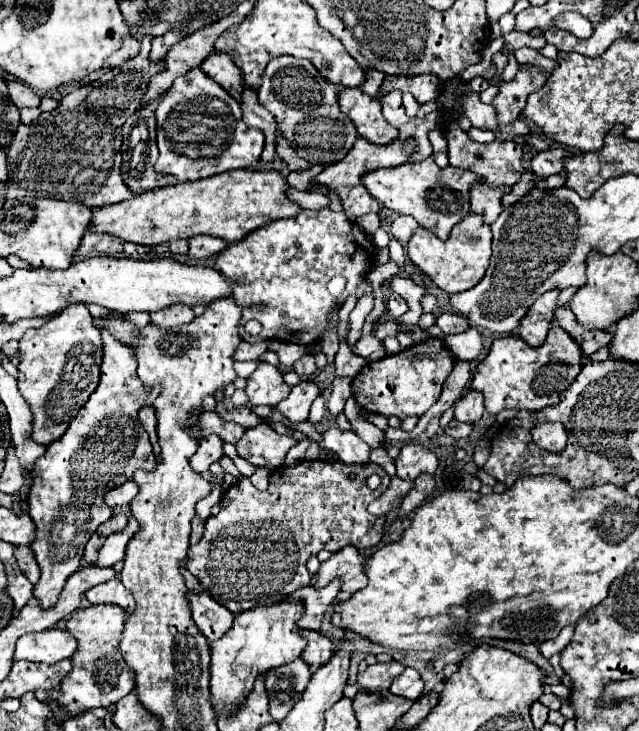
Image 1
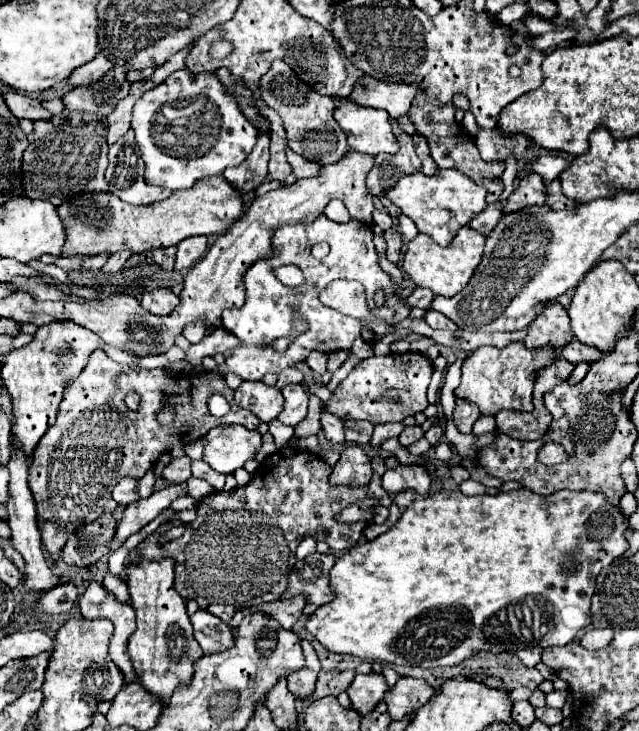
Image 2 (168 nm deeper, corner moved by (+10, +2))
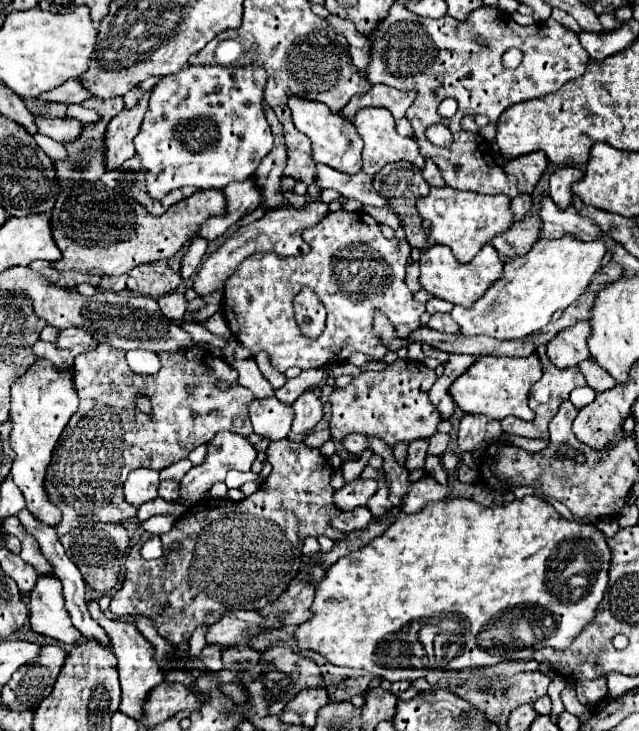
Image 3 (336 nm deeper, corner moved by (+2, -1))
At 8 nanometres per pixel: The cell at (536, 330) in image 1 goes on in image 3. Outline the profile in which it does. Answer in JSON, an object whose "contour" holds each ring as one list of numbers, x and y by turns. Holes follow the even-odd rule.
{"contour":[[576,323,574,327,560,331,550,343,548,343,548,357,558,369,576,367,584,359,592,359,588,351,588,335,592,335,590,323]]}

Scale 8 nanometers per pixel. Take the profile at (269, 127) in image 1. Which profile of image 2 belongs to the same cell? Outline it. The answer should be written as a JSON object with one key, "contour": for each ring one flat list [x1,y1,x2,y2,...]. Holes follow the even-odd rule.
{"contour":[[258,132,258,142,256,142,256,148,254,152,244,160,244,164,236,166,236,168,226,168,224,170,224,178,228,182,232,182,242,194,254,190,268,174,268,160,270,160,270,154,268,154,268,140,270,140,270,134,268,132]]}

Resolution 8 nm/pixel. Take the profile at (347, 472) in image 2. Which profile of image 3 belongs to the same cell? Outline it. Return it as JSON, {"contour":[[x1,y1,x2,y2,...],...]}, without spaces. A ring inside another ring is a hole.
{"contour":[[358,477,334,493,334,503,340,511,352,511,356,507,364,507,368,499,376,493,376,489,378,489,378,483,374,479]]}

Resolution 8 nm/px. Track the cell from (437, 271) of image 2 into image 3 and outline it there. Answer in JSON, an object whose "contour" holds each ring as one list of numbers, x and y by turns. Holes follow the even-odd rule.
{"contour":[[432,245,420,257,420,285,434,297,450,301,454,305,462,305,466,309,472,307,472,303,480,299,484,291,492,287,492,283,496,283,496,279,502,279,502,275,504,275,504,259,492,245,484,245,480,253,466,265,460,263,446,245]]}

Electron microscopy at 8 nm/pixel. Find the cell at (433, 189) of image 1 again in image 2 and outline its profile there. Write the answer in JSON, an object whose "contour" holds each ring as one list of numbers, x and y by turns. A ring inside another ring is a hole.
{"contour":[[416,170,408,176,400,176,400,180,386,192,386,198,396,204,402,214,412,218,422,234,428,234,440,246,448,246,458,228,466,226,474,214,486,208,484,196,484,188,456,170,438,170,434,176,424,176,422,170]]}

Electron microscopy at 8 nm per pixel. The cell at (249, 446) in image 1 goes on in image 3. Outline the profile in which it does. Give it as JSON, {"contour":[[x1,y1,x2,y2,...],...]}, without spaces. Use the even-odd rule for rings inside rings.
{"contour":[[220,431,220,433,216,433,216,437,208,443,208,459,206,459,206,463,202,463,202,465,198,465,198,467,192,467,192,469,184,475,184,479,182,479,182,483,180,483,180,495,182,495,182,497,180,497,178,503,180,503,180,505,192,505,192,503,196,503,198,499,204,497,204,493,212,487,212,483,224,481,224,477,226,477,226,473,228,473,230,469,250,471,254,459,256,459,256,449,246,441,246,437,242,437,242,435,238,435,238,433,230,433,230,431]]}

